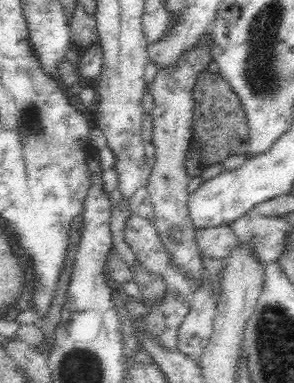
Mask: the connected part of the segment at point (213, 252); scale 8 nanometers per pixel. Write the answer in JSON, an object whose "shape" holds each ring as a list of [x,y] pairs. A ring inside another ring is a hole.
{"shape":[[[229,224],[195,230],[195,241],[202,256],[224,260],[237,246]]]}

